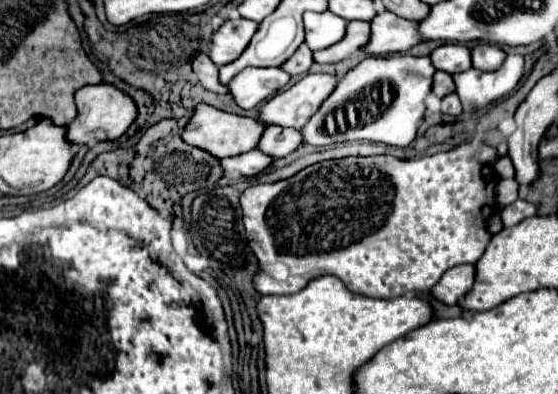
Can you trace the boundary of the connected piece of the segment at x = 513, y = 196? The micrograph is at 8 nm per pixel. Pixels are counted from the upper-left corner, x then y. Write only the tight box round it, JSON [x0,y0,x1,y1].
[496,179,519,206]

